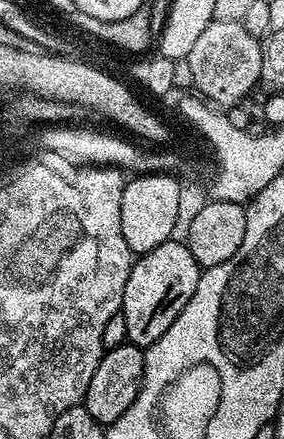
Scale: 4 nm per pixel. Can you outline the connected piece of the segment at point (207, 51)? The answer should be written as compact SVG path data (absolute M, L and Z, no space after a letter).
M228 20L211 22L197 38L188 58L190 79L198 86L197 94L218 109L236 106L254 86L259 86L262 77L259 36L242 26L246 25Z

